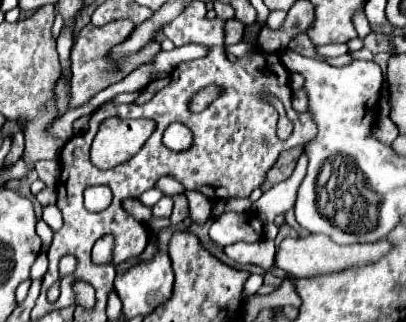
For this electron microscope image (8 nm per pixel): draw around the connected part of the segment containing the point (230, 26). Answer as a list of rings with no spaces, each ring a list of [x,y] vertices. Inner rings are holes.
[[[233,18],[226,21],[224,28],[225,28],[225,45],[234,45],[242,40],[242,35],[245,26],[239,20]]]

